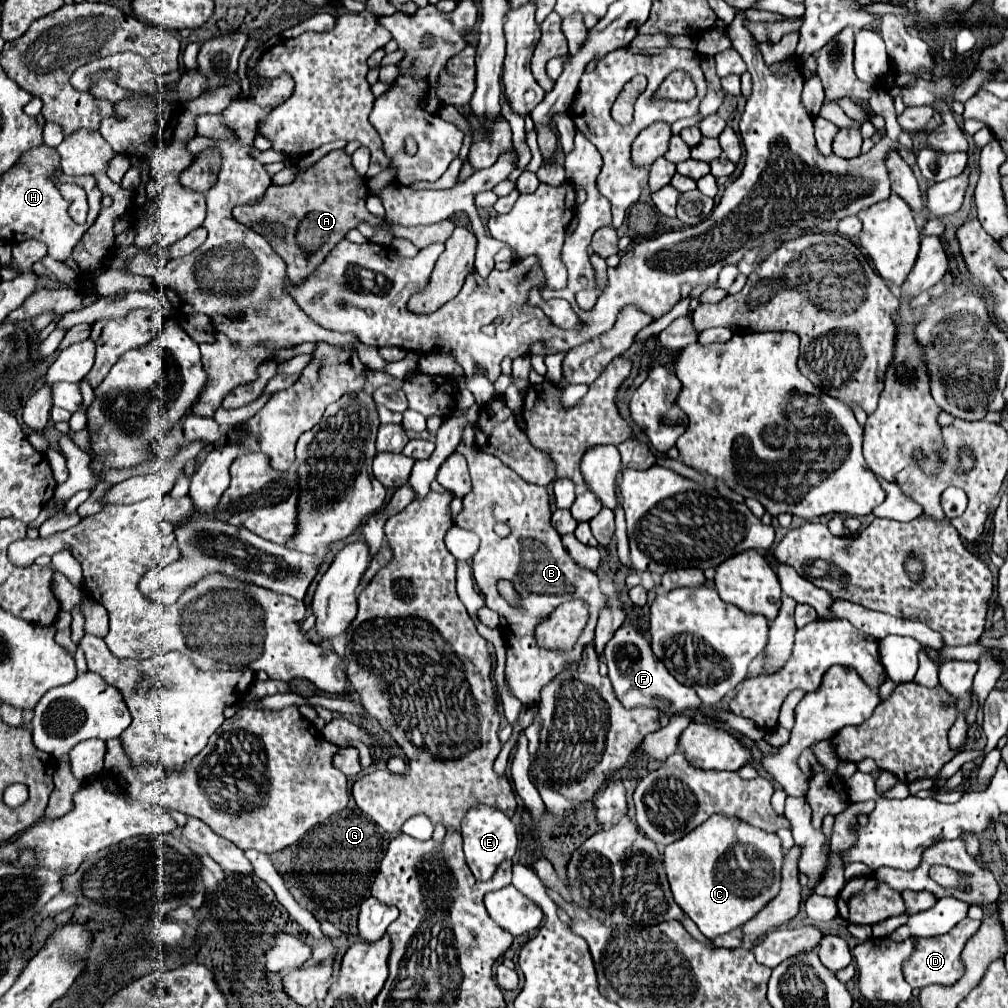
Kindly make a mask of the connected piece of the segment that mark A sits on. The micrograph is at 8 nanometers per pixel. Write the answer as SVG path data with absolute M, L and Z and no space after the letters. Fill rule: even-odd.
M343 149L331 151L325 155L313 169L301 173L289 185L271 185L269 197L257 201L257 205L239 205L233 209L233 215L239 223L251 221L279 221L287 227L285 241L273 241L273 249L283 257L287 263L287 277L293 283L301 283L313 273L313 269L329 255L329 251L345 237L345 233L359 223L385 225L385 219L375 217L365 207L365 177L361 177L353 163L351 155ZM307 259L305 267L299 267L297 261Z

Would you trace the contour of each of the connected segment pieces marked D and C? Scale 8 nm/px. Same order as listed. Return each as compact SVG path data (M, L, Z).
M969 917L959 921L949 933L937 935L937 937L915 937L915 953L905 961L905 981L911 987L927 987L927 985L953 985L964 973L964 964L961 959L961 951L969 937L975 933L975 921Z
M711 815L705 823L687 833L683 839L667 845L663 855L665 855L663 865L667 871L675 903L683 909L687 917L695 921L695 925L707 939L715 939L745 925L779 893L783 865L779 837L775 833L767 833L757 827L745 825L745 821L737 817Z

